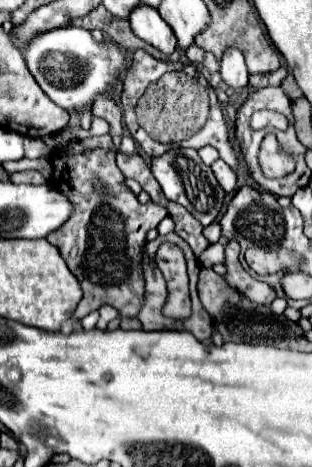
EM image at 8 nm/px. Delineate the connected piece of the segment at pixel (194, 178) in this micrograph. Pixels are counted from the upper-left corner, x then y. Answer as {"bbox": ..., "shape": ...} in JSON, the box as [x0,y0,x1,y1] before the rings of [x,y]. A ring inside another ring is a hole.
{"bbox":[151,148,225,226],"shape":[[[171,148],[161,156],[153,156],[151,158],[151,172],[157,178],[165,198],[185,206],[203,226],[209,226],[211,222],[215,222],[215,218],[221,212],[223,200],[225,200],[225,190],[219,186],[213,170],[207,164],[203,164],[197,150]]]}

